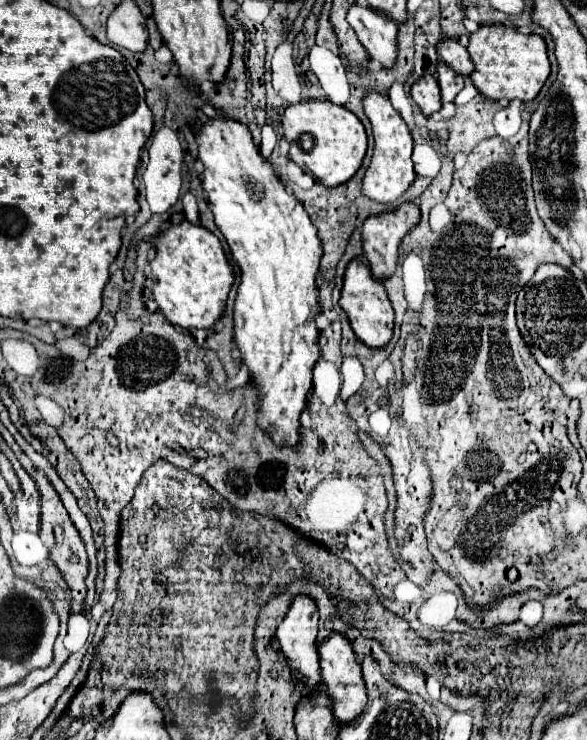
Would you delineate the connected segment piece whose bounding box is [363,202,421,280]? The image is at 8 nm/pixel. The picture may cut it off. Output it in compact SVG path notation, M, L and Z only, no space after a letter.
M407 202L397 210L369 216L363 224L363 250L369 260L369 268L379 280L393 276L401 240L419 224L419 218L419 208L413 202Z

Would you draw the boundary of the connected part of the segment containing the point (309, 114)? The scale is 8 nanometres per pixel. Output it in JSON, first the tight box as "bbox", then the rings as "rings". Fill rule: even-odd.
{"bbox":[281,100,367,186],"rings":[[[307,100],[285,108],[281,118],[283,136],[289,142],[289,158],[299,164],[323,186],[339,186],[347,182],[363,162],[367,152],[367,134],[359,118],[345,106],[337,106],[329,100]]]}

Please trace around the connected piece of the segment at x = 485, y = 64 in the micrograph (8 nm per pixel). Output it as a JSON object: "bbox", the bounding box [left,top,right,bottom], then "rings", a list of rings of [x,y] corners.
{"bbox":[469,24,551,100],"rings":[[[489,24],[469,36],[469,56],[475,64],[471,80],[489,100],[533,100],[551,74],[545,40],[537,34],[521,34],[513,26]]]}

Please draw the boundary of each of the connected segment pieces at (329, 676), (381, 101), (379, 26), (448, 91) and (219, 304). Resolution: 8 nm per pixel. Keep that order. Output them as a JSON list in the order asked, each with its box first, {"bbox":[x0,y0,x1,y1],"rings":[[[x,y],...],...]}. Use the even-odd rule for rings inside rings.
[{"bbox":[319,634,367,724],"rings":[[[331,634],[323,644],[319,644],[319,656],[321,656],[321,676],[325,684],[325,692],[331,698],[331,710],[339,724],[353,722],[357,714],[365,708],[367,694],[365,694],[365,682],[361,676],[361,666],[357,664],[357,656],[349,644],[347,638],[341,638],[341,634]]]},{"bbox":[363,92,415,204],"rings":[[[371,92],[369,96],[365,96],[363,104],[365,104],[365,114],[371,120],[373,136],[375,136],[373,158],[371,158],[371,164],[369,164],[369,168],[365,172],[365,178],[363,178],[363,192],[375,202],[389,204],[389,202],[395,202],[415,180],[413,162],[411,162],[413,138],[411,138],[411,134],[407,130],[407,124],[393,110],[387,96]]]},{"bbox":[349,4,397,68],"rings":[[[359,4],[349,8],[349,24],[353,26],[359,42],[367,50],[371,60],[377,60],[381,68],[393,68],[397,62],[397,26],[393,20],[377,10],[363,8]]]},{"bbox":[437,62,463,102],"rings":[[[439,62],[437,80],[439,80],[439,86],[441,86],[441,100],[453,102],[455,96],[459,94],[459,90],[463,88],[463,78],[457,72],[453,72],[449,66]]]},{"bbox":[151,220,235,330],"rings":[[[187,220],[171,224],[155,238],[157,256],[151,260],[151,278],[155,282],[153,298],[163,316],[183,330],[209,330],[223,316],[235,274],[225,258],[223,246],[215,234]]]}]

